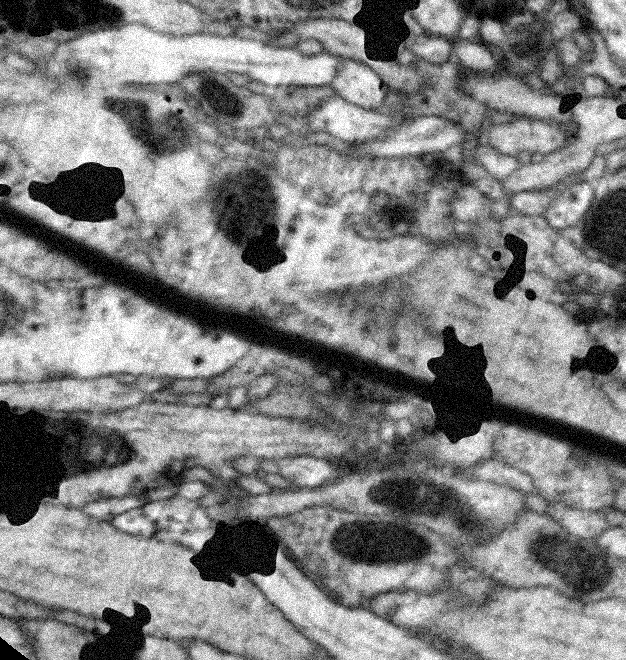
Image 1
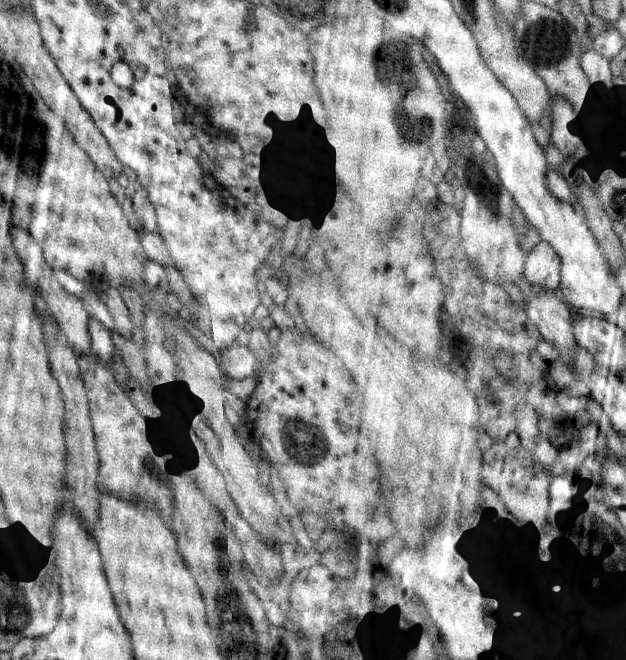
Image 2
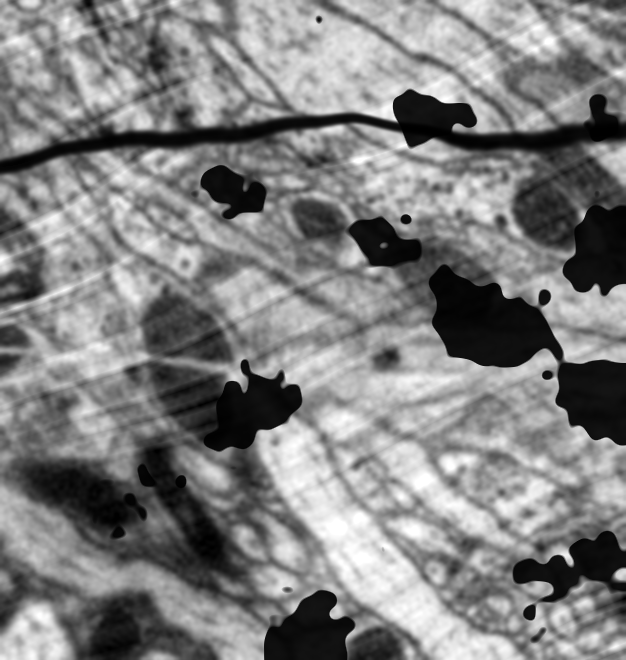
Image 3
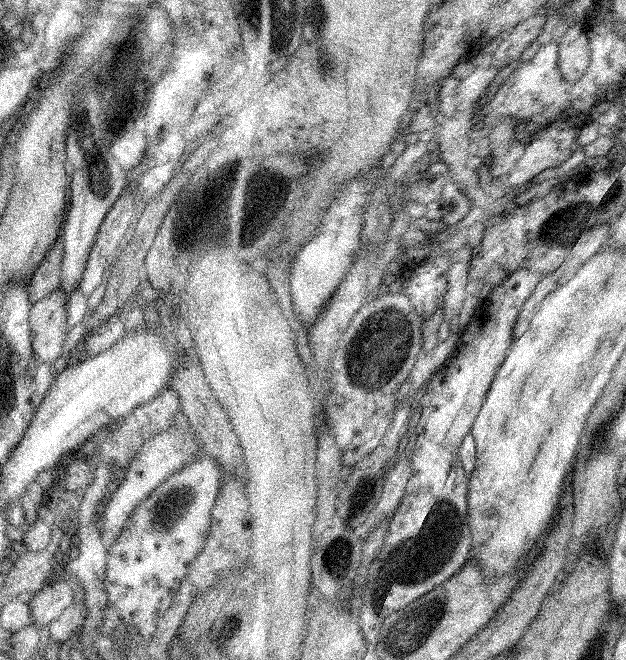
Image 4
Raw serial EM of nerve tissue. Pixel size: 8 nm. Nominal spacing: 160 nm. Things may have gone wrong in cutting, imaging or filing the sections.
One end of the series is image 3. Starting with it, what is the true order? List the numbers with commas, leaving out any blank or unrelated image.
3, 4, 2, 1

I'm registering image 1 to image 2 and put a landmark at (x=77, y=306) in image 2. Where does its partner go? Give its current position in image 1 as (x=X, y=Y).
(x=185, y=501)

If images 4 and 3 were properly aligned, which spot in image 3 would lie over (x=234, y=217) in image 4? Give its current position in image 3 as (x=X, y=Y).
(x=202, y=367)

